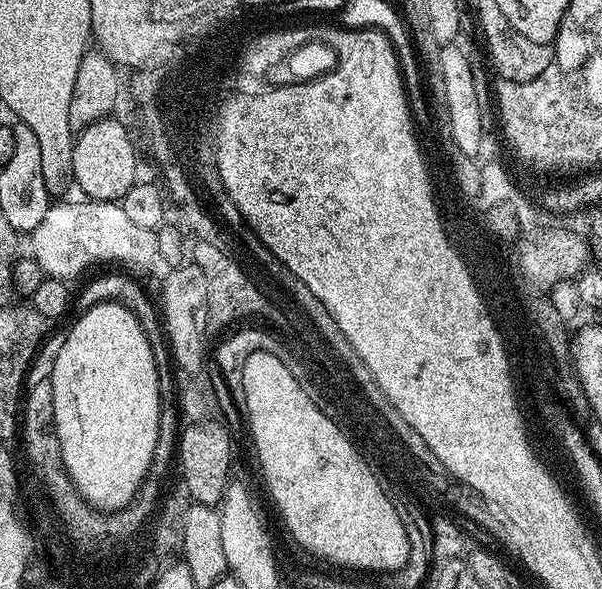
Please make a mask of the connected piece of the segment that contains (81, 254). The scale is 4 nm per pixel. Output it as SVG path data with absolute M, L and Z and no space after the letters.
M68 200L57 201L60 202L57 206L56 203L49 205L42 224L38 224L38 228L30 231L30 238L32 238L31 257L36 260L47 277L73 280L72 278L78 277L87 266L96 266L99 262L117 262L120 265L117 267L128 272L148 270L152 265L157 265L156 230L147 230L138 224L133 224L130 221L130 216L126 216L120 202L64 201Z

